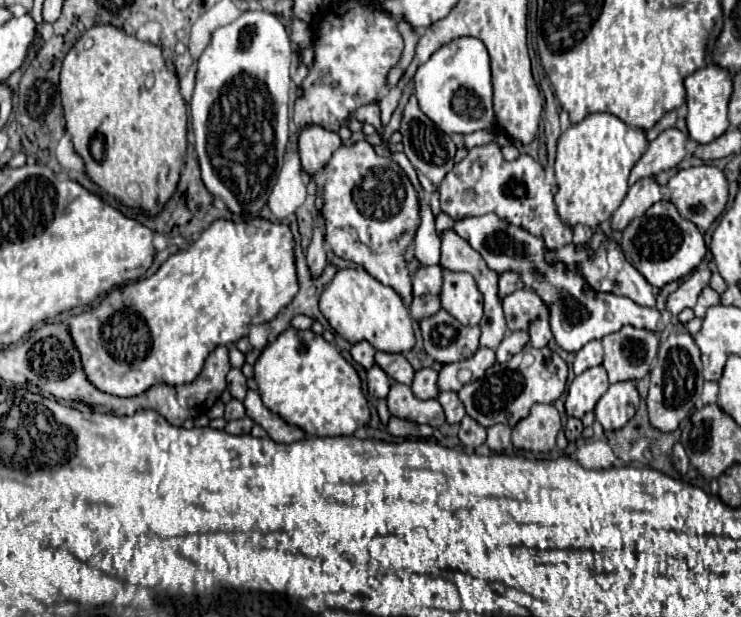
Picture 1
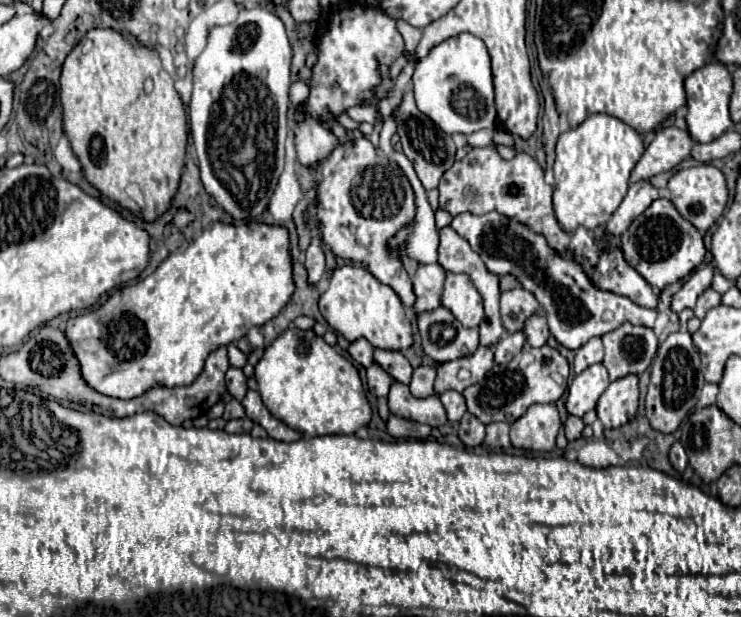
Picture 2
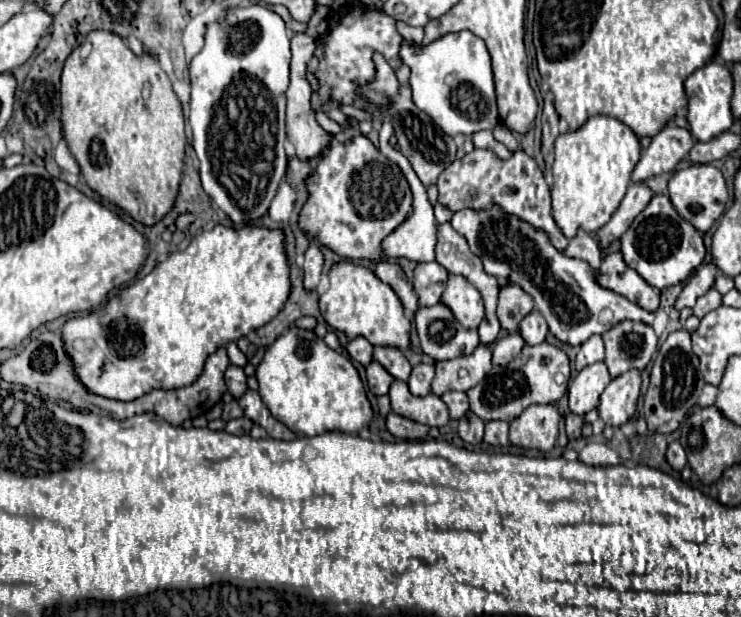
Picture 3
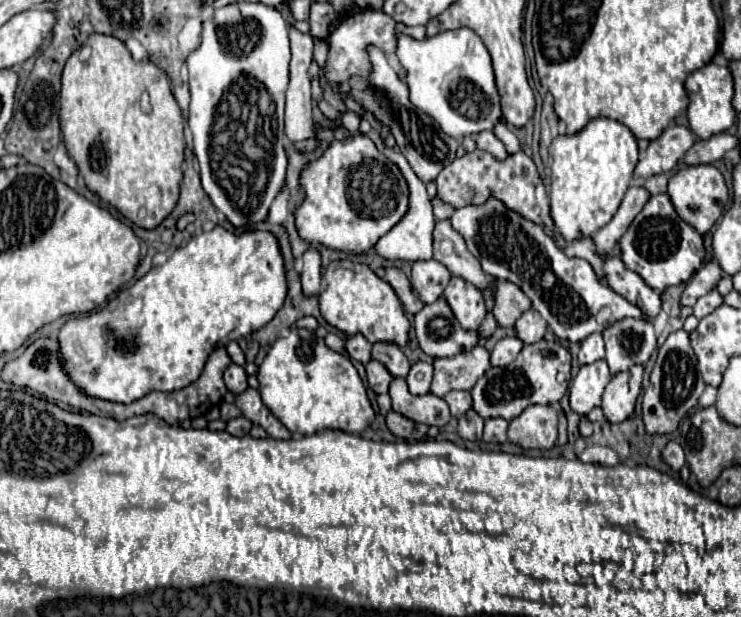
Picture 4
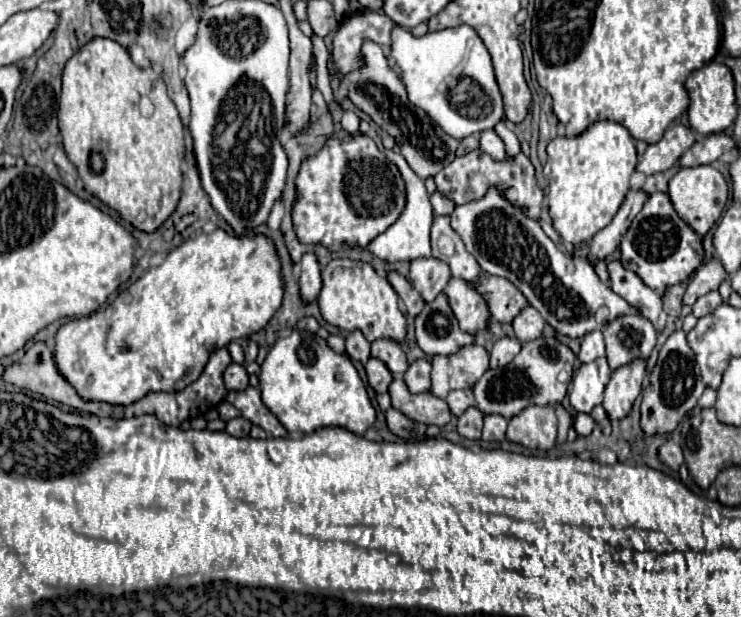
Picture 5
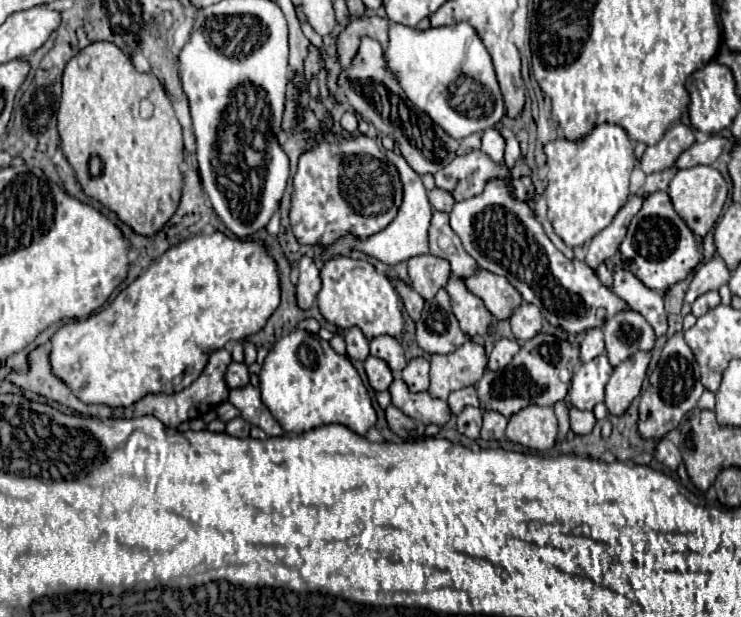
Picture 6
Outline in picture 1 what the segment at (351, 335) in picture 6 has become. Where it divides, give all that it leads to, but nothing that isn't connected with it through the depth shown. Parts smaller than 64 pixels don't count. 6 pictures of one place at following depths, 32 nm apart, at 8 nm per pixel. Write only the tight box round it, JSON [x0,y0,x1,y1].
[350,340,376,370]

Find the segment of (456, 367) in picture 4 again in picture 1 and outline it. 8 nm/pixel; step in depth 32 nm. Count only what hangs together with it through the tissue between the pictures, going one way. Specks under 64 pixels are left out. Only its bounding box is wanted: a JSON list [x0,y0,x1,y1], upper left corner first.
[438,348,496,392]

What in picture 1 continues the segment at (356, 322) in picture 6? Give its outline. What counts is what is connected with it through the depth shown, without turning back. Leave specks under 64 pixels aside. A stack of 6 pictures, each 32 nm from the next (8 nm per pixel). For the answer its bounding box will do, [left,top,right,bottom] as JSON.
[320,268,414,354]

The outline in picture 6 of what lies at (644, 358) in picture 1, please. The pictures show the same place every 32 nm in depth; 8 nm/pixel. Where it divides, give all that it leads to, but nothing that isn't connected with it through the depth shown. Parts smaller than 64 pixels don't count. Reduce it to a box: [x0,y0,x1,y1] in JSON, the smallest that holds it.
[602,310,656,366]

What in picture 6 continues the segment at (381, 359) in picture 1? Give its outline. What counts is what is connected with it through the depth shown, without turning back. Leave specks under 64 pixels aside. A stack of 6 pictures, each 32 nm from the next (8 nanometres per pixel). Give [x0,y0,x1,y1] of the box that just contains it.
[370,334,406,372]

